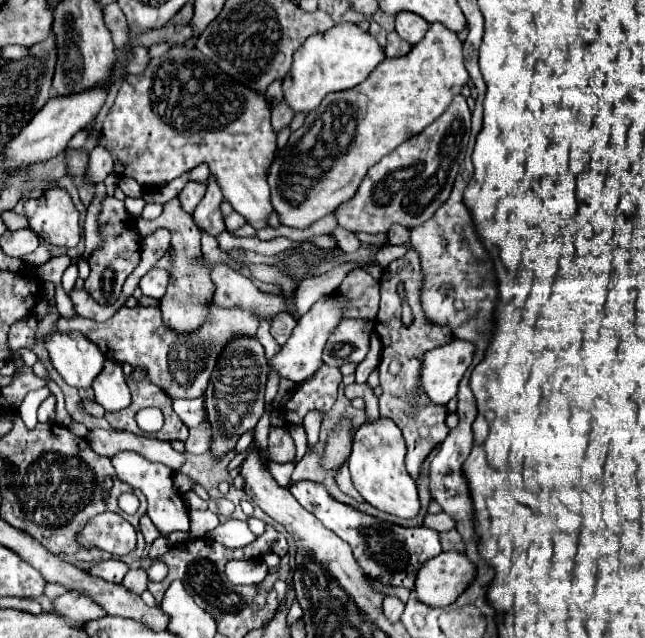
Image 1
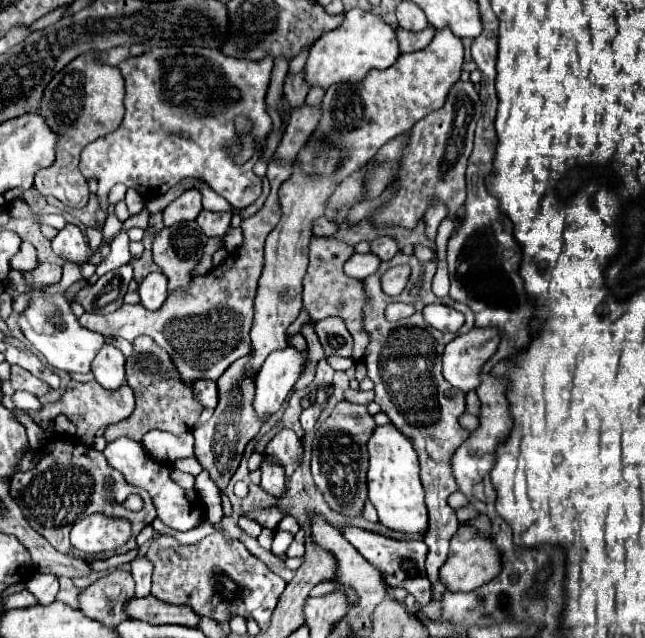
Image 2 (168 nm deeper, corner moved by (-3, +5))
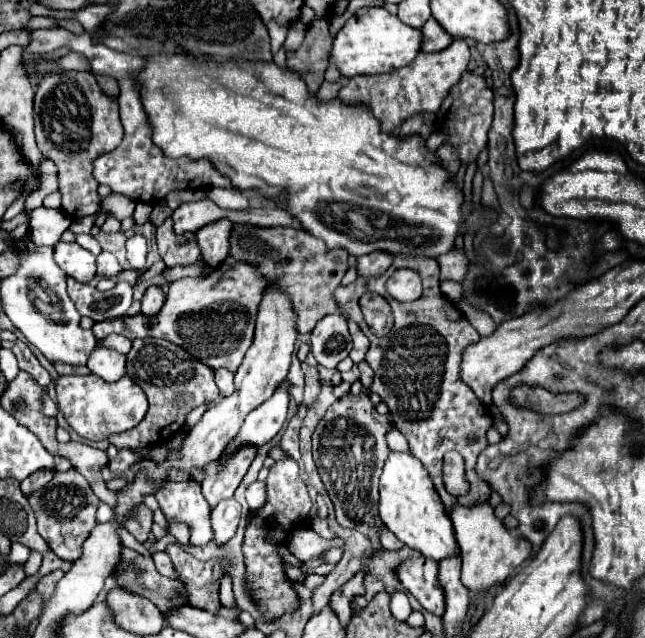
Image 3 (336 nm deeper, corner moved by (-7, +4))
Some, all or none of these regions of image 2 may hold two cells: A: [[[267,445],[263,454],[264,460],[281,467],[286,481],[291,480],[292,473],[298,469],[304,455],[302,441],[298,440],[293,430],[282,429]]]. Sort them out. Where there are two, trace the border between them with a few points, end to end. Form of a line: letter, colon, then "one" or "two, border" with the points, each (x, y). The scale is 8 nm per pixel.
A: one

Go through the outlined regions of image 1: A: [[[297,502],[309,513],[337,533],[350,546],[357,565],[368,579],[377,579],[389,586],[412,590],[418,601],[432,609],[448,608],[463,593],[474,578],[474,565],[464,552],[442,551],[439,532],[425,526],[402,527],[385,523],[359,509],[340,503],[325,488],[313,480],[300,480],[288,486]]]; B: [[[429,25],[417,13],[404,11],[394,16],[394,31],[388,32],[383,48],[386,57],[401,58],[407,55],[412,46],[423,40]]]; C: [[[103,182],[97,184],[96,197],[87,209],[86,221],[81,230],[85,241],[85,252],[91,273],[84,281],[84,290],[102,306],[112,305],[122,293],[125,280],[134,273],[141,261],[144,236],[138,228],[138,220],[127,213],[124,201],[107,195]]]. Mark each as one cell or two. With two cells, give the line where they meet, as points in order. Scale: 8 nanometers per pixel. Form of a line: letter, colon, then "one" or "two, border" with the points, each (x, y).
A: two, border (442, 551), (429, 558), (418, 569), (413, 589)
B: two, border (394, 29), (403, 38), (411, 46)
C: two, border (106, 195), (100, 200), (96, 215), (99, 244), (89, 254), (89, 259)

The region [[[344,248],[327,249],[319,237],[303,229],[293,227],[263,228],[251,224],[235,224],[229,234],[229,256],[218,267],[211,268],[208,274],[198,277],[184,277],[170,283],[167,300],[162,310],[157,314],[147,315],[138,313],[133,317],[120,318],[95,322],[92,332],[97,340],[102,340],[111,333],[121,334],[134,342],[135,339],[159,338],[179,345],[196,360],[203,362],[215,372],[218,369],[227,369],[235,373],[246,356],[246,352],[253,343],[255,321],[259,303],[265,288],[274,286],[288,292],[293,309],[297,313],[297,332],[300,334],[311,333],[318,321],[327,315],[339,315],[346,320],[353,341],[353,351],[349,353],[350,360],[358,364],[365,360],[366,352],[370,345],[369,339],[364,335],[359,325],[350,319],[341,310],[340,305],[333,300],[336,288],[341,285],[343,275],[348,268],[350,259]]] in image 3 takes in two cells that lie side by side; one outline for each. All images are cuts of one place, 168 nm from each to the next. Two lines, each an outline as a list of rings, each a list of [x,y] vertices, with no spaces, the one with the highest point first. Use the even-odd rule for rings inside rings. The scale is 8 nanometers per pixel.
[[[235,224],[229,234],[229,256],[233,260],[256,264],[269,286],[288,292],[297,313],[298,333],[311,333],[316,323],[327,315],[339,315],[346,320],[353,341],[353,351],[349,353],[349,357],[354,364],[358,364],[365,360],[369,339],[359,325],[348,318],[340,305],[333,300],[336,288],[341,285],[346,269],[349,269],[350,255],[344,248],[327,249],[319,237],[313,237],[308,231],[293,227],[263,228],[251,224]]]
[[[228,256],[208,274],[184,277],[170,283],[167,300],[157,314],[141,312],[133,317],[99,321],[91,330],[97,340],[111,333],[124,335],[132,342],[146,338],[166,339],[215,372],[223,368],[235,373],[252,346],[259,303],[267,287],[267,280],[256,264],[235,261]]]

